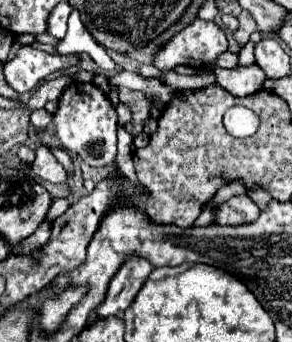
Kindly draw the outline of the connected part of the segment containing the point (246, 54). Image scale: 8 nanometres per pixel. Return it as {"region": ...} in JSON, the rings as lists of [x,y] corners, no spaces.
{"region":[[[246,42],[242,50],[238,52],[238,66],[250,66],[254,64],[254,42]]]}

